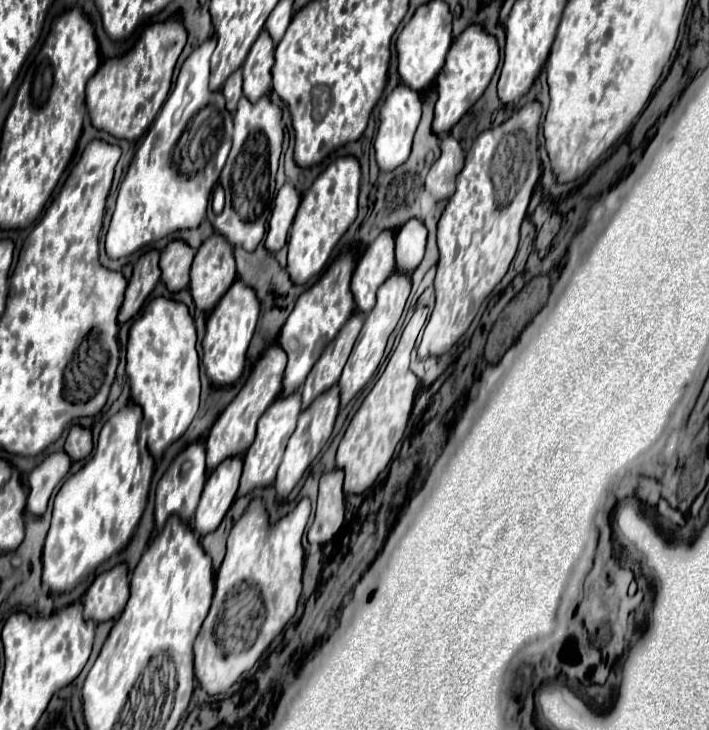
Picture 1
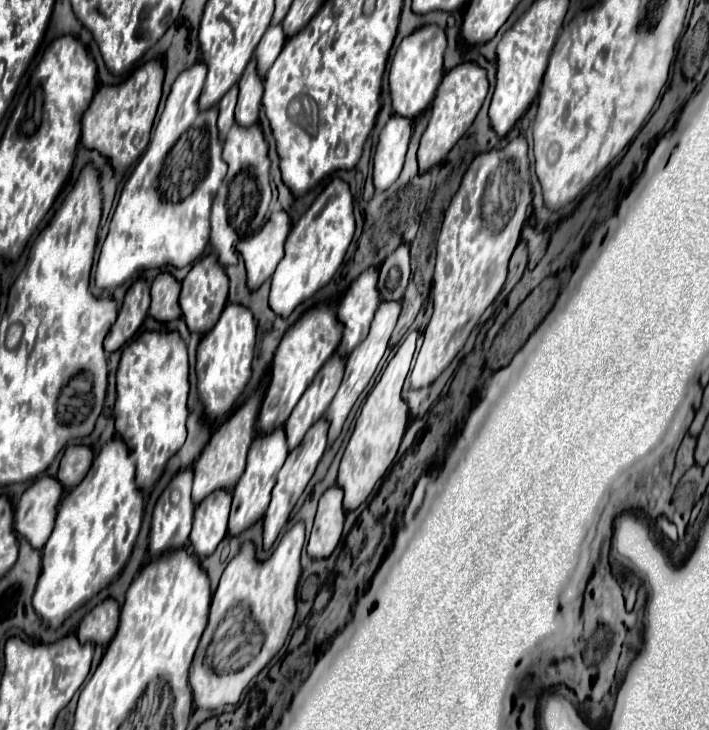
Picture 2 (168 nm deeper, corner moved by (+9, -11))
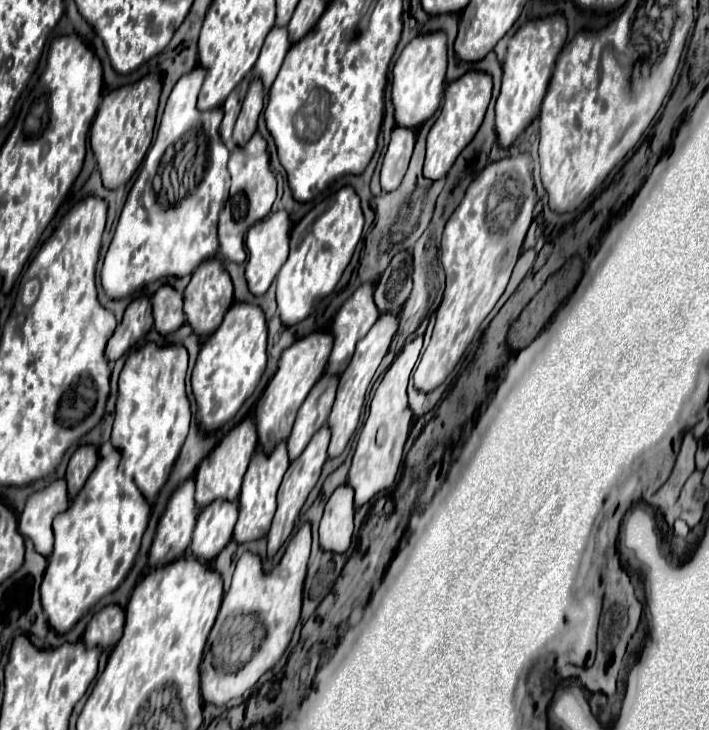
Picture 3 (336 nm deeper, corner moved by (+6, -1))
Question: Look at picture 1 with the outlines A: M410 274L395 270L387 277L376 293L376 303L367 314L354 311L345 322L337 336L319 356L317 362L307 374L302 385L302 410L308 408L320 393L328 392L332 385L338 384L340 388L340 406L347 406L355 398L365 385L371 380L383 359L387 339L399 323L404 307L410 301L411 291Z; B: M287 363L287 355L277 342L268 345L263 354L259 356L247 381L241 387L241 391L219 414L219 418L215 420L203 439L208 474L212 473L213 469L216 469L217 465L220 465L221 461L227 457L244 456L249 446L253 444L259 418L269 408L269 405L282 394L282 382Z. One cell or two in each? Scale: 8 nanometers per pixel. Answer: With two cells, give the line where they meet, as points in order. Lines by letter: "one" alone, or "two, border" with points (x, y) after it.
A: two, border (366, 314), (340, 372), (338, 383)
B: one

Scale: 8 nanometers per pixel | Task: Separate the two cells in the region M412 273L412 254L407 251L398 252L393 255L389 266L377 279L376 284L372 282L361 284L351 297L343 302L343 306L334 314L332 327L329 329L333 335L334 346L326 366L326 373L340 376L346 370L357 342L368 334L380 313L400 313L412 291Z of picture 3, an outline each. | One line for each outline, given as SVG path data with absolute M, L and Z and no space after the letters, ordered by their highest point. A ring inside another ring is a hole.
M410 252L393 255L389 266L374 285L374 299L379 313L400 313L412 291L412 273Z
M372 282L361 284L334 314L332 327L329 329L333 335L334 346L326 366L326 373L340 376L346 370L351 357L353 357L357 342L368 334L369 329L379 318L379 308L377 308L374 299L374 285Z

